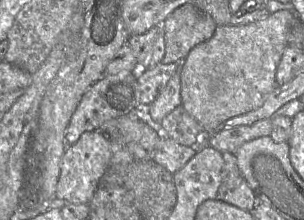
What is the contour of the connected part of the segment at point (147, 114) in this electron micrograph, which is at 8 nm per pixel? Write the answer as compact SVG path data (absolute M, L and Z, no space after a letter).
M178 65L178 70L158 97L149 106L139 106L138 104L135 109L140 119L159 126L162 119L181 104L181 77Z

